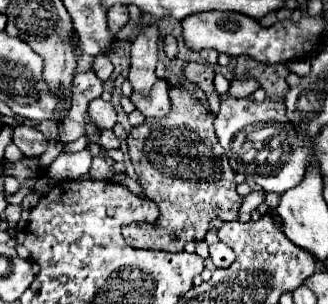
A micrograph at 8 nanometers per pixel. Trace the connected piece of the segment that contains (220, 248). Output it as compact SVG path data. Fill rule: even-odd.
M217 242L217 244L209 246L209 254L211 254L211 260L213 260L213 264L217 268L229 268L233 264L233 260L235 260L235 254L223 242Z

